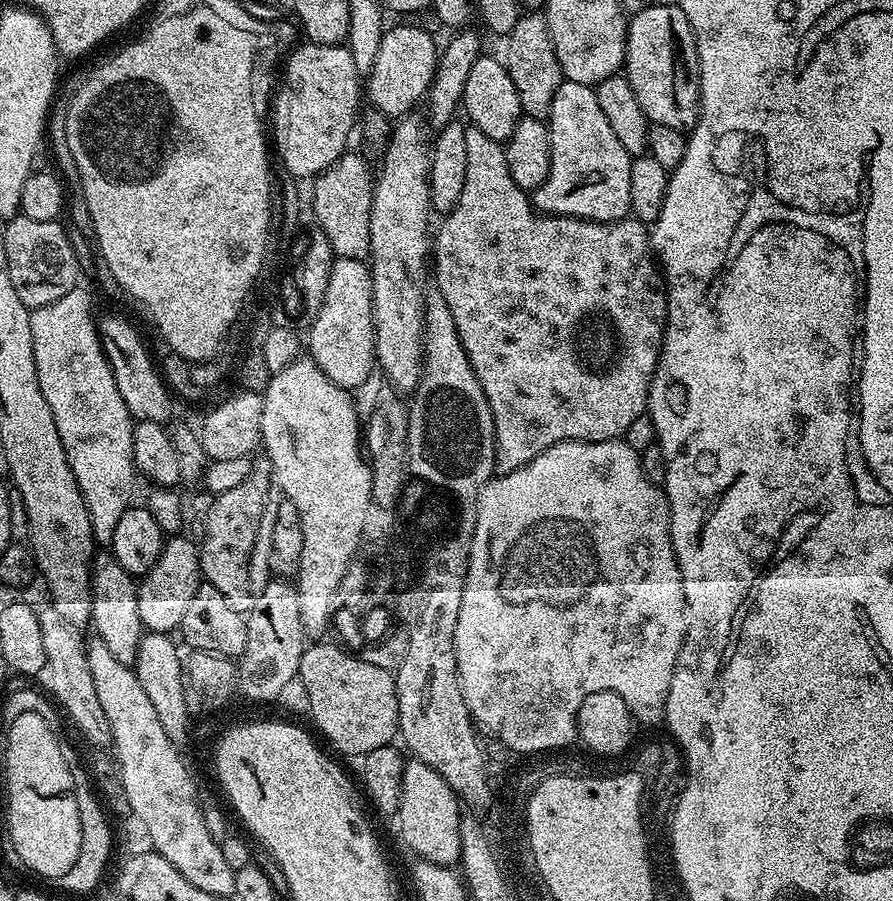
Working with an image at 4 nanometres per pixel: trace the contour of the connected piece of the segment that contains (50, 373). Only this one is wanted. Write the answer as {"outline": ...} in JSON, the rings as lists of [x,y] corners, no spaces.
{"outline":[[[77,286],[70,290],[58,302],[50,302],[41,308],[31,309],[30,312],[30,338],[34,342],[34,366],[38,370],[38,386],[42,386],[42,395],[50,405],[50,414],[54,414],[54,426],[58,426],[58,438],[62,438],[62,446],[66,450],[66,458],[70,462],[70,470],[74,470],[74,478],[80,487],[82,498],[88,507],[88,513],[92,519],[92,538],[97,545],[111,545],[114,538],[114,526],[118,526],[118,518],[122,518],[124,511],[133,503],[132,500],[132,476],[134,477],[134,461],[132,459],[132,429],[134,421],[126,410],[126,402],[122,402],[122,394],[118,394],[118,386],[114,382],[114,374],[108,365],[108,359],[104,357],[104,347],[100,344],[98,320],[92,317],[92,300]]]}

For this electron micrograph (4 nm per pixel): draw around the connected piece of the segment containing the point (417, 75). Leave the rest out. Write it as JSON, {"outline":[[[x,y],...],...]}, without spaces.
{"outline":[[[396,24],[385,31],[382,46],[378,46],[378,58],[366,74],[366,100],[385,118],[409,115],[416,103],[423,101],[432,87],[436,73],[438,44],[424,28],[416,24]]]}

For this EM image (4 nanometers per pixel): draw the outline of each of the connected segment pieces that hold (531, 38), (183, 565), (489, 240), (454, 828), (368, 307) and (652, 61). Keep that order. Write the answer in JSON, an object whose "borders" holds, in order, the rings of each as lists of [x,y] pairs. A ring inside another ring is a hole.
{"borders":[[[[538,12],[521,15],[505,44],[507,46],[504,65],[511,81],[514,82],[515,89],[518,90],[521,113],[525,116],[545,119],[563,76],[557,55],[554,54],[548,24],[543,15]]],[[[176,534],[165,543],[158,562],[138,584],[138,614],[149,632],[175,633],[190,606],[190,598],[202,582],[200,554],[197,541],[187,540],[187,535]]],[[[466,127],[466,183],[458,198],[458,206],[443,217],[440,229],[434,232],[434,284],[446,298],[450,314],[454,314],[454,326],[462,338],[462,346],[476,371],[478,382],[490,402],[496,431],[496,472],[505,476],[526,466],[538,454],[563,440],[618,440],[631,424],[645,415],[648,407],[648,391],[656,364],[660,361],[660,343],[664,340],[664,325],[668,319],[668,293],[663,275],[654,259],[650,232],[635,218],[611,220],[603,224],[597,220],[583,220],[573,216],[549,216],[536,210],[529,193],[524,192],[510,178],[510,166],[506,166],[504,144],[482,134],[482,130]]],[[[412,758],[404,765],[402,776],[402,794],[400,795],[400,836],[404,839],[404,844],[420,860],[429,860],[432,864],[443,864],[452,866],[460,859],[460,822],[462,819],[461,801],[456,792],[438,774],[438,770],[430,770],[426,762]]],[[[336,258],[332,262],[332,273],[330,274],[330,282],[326,290],[326,298],[322,302],[322,306],[318,310],[318,314],[311,321],[312,329],[309,330],[308,336],[306,332],[306,352],[315,364],[320,367],[322,374],[326,374],[326,378],[330,378],[330,382],[334,382],[338,386],[349,390],[357,390],[372,376],[372,368],[377,367],[376,363],[376,327],[374,326],[374,290],[372,289],[372,270],[364,260],[355,260],[354,258]]],[[[679,3],[652,4],[649,8],[634,13],[633,16],[631,13],[622,72],[627,76],[630,90],[634,90],[634,98],[638,98],[638,106],[642,106],[642,114],[647,118],[649,125],[674,126],[674,130],[687,133],[698,122],[700,117],[698,50],[690,22],[686,14],[682,14]]]]}

